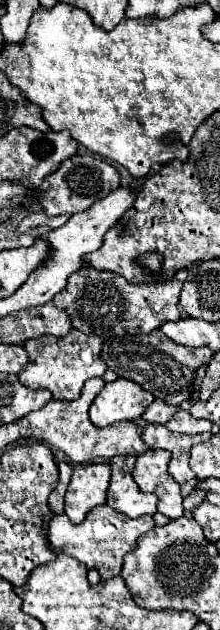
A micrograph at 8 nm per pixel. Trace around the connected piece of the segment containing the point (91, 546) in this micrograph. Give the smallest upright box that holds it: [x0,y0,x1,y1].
[48,504,154,580]

